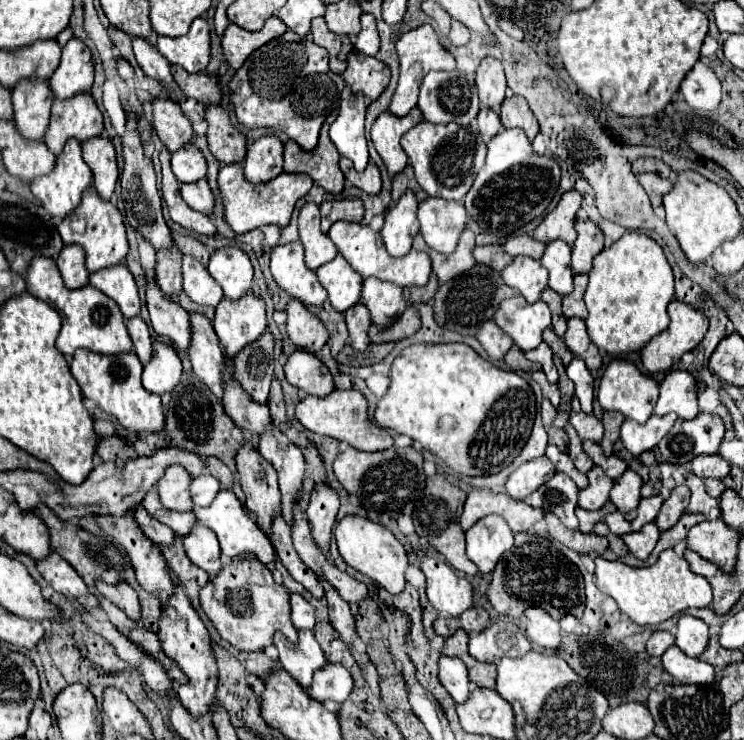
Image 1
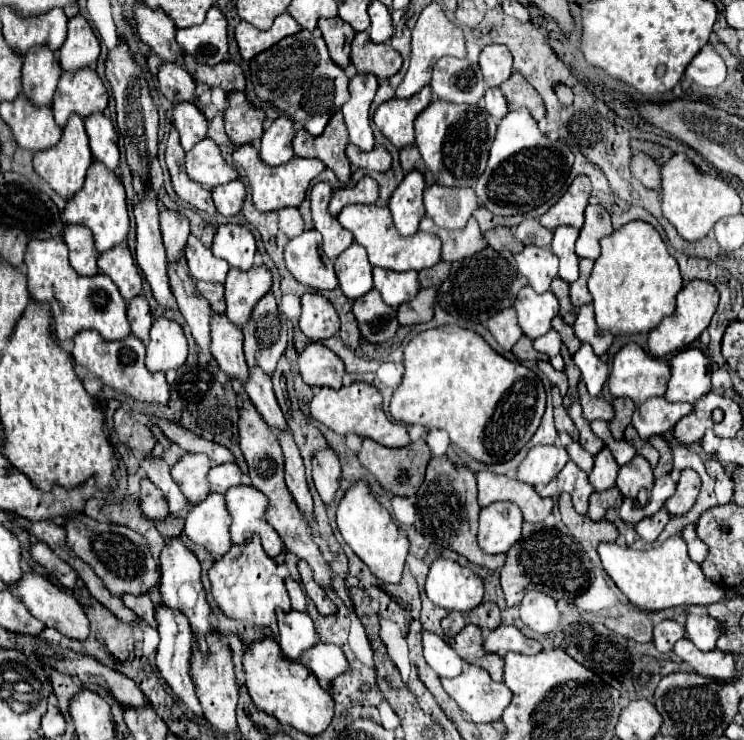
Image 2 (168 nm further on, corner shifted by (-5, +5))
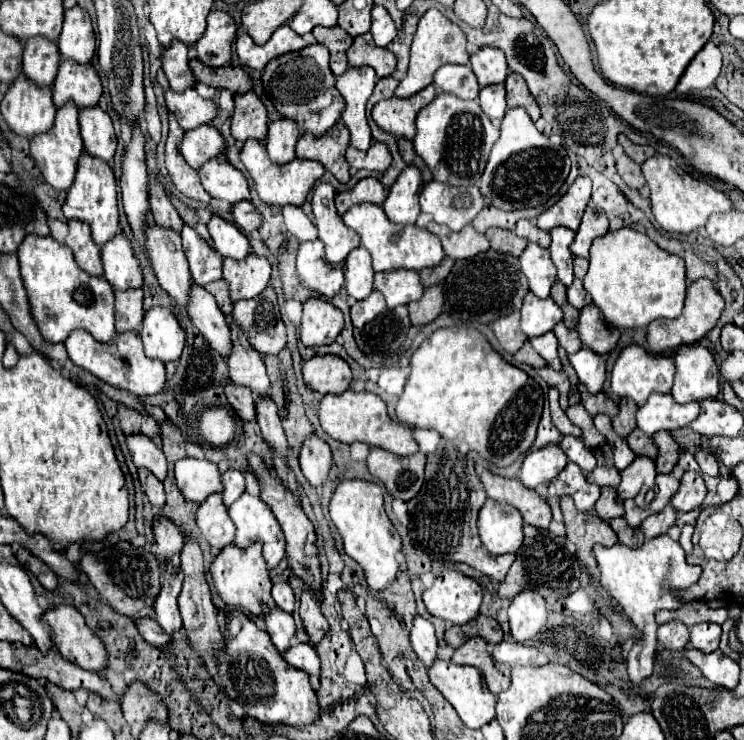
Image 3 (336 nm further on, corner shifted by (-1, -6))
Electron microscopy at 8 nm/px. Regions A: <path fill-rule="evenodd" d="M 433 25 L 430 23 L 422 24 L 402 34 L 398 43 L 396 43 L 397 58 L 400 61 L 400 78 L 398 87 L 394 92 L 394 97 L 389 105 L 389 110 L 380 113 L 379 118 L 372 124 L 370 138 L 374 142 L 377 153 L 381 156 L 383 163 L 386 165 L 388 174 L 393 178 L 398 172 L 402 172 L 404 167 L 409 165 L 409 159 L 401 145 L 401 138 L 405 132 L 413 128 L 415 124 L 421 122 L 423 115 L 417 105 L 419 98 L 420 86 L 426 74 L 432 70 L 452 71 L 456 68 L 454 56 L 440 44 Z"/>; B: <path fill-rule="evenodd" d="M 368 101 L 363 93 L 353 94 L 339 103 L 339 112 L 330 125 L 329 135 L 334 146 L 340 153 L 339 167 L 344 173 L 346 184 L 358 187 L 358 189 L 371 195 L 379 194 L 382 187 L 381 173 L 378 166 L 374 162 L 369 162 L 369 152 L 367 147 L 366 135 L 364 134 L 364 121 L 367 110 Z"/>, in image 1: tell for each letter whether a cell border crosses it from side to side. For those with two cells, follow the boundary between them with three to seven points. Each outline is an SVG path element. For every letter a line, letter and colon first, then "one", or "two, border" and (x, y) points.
A: two, border (417, 105), (400, 116), (388, 111)
B: two, border (341, 157), (347, 157), (358, 171), (361, 171), (369, 163)

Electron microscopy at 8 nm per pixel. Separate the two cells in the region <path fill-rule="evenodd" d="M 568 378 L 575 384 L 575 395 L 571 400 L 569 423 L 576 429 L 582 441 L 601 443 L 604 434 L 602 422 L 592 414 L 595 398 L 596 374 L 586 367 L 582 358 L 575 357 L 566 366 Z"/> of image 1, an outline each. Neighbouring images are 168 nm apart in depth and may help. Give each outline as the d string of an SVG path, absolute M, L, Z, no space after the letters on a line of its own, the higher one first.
M575 357L566 366L568 378L575 384L575 395L578 398L583 413L592 413L592 404L595 398L594 379L596 374L586 367L582 358Z
M573 395L571 400L569 423L576 429L582 441L601 443L604 434L602 422L592 413L583 413L576 395Z

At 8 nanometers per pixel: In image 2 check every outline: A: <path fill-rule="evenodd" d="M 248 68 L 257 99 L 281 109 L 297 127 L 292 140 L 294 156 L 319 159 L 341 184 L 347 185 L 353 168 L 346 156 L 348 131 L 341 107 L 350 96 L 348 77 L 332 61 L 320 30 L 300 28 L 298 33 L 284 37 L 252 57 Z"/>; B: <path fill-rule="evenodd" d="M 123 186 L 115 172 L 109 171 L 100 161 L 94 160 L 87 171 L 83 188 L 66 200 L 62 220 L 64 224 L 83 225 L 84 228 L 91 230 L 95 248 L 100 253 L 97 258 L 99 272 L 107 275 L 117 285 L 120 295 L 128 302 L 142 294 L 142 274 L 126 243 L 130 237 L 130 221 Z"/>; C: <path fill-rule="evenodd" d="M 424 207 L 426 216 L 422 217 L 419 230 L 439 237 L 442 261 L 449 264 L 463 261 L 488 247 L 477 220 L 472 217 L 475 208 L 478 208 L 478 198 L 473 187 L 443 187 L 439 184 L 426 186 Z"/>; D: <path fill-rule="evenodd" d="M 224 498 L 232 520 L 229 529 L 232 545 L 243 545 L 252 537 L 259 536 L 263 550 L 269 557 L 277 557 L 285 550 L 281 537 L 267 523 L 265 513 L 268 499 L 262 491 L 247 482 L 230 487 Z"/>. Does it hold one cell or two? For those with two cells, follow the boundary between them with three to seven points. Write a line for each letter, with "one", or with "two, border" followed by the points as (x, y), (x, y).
A: two, border (340, 110), (337, 110), (328, 119), (322, 131), (316, 136), (304, 128), (297, 128)
B: two, border (125, 242), (120, 242), (107, 251), (100, 253)
C: two, border (471, 215), (462, 227), (450, 230), (437, 226), (426, 216)
D: one

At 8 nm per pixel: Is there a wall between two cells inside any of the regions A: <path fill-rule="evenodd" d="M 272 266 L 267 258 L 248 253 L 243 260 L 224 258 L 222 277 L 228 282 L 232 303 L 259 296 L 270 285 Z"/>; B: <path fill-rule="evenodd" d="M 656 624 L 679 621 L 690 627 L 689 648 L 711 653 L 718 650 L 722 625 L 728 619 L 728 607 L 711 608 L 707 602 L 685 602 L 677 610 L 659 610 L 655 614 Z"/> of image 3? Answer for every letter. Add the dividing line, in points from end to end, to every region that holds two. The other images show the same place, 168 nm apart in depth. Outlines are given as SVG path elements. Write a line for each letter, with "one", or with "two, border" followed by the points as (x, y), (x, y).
A: one
B: two, border (721, 625), (713, 621), (702, 621), (690, 627)

